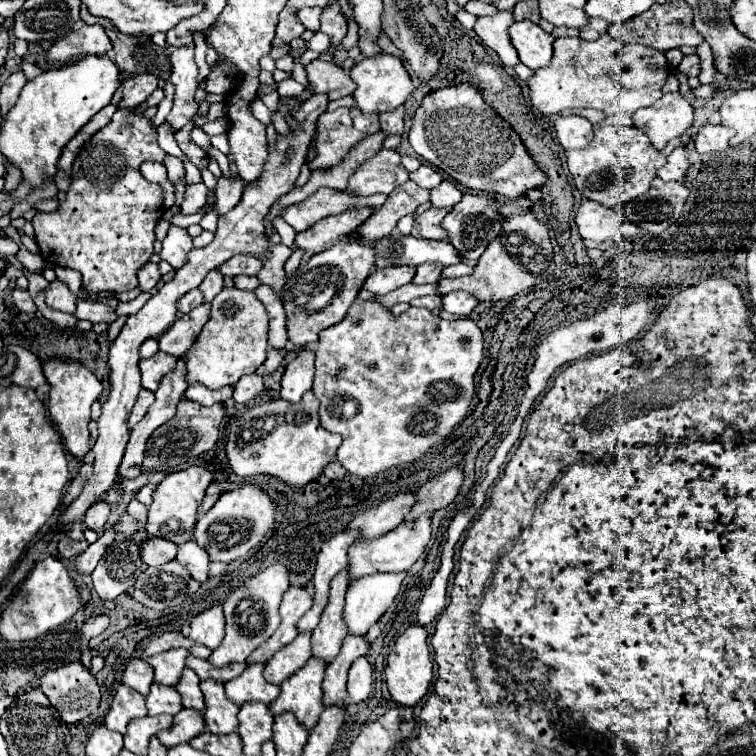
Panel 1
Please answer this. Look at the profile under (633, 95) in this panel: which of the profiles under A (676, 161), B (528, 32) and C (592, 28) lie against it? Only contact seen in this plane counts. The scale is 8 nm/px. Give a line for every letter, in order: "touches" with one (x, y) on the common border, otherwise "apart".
A: apart
B: touches (551, 58)
C: touches (592, 39)

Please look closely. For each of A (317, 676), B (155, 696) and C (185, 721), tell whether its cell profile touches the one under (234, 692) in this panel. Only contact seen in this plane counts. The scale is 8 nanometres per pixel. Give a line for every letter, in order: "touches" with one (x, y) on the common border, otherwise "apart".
A: touches (277, 696)
B: apart
C: apart

